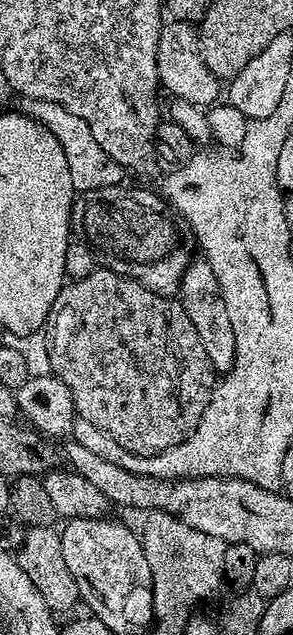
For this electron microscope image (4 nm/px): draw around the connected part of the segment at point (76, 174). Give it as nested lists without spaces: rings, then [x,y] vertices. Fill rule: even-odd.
[[[20,98],[18,102],[17,107],[22,114],[45,125],[45,129],[49,129],[49,133],[53,133],[53,137],[57,137],[57,141],[61,141],[61,149],[65,149],[65,157],[69,161],[69,174],[73,176],[76,192],[111,188],[120,186],[124,182],[123,167],[117,165],[109,157],[109,153],[105,153],[105,149],[101,149],[101,145],[97,145],[97,141],[93,141],[93,133],[89,133],[89,125],[85,125],[85,121],[81,121],[81,117],[77,117],[77,113],[69,113],[69,109],[65,109],[65,105],[53,105],[53,101]]]

